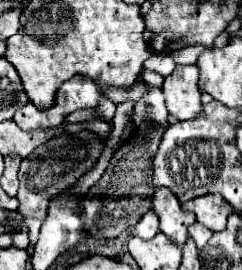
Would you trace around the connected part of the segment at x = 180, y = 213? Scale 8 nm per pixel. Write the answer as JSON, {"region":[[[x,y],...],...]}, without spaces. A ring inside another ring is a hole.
{"region":[[[156,188],[152,196],[152,210],[160,218],[160,230],[176,246],[182,246],[188,238],[188,226],[196,222],[196,216],[192,216],[192,212],[184,212],[168,188]]]}

